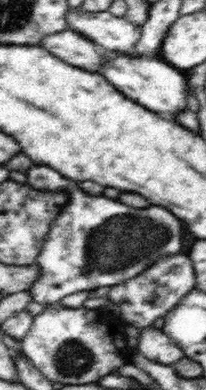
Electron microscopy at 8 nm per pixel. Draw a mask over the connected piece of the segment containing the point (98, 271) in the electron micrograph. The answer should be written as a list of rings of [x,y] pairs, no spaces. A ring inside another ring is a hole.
[[[32,165],[27,170],[27,183],[38,191],[65,191],[68,203],[60,210],[60,214],[52,222],[49,234],[44,240],[42,250],[35,263],[40,268],[38,281],[28,289],[32,294],[32,301],[45,305],[55,305],[66,295],[78,293],[78,291],[89,291],[97,287],[119,286],[132,279],[150,267],[156,259],[164,255],[174,255],[182,247],[182,223],[164,207],[148,207],[148,209],[134,209],[126,207],[120,201],[108,199],[108,197],[92,197],[84,193],[76,181],[62,177],[59,171],[54,171],[45,165]]]

